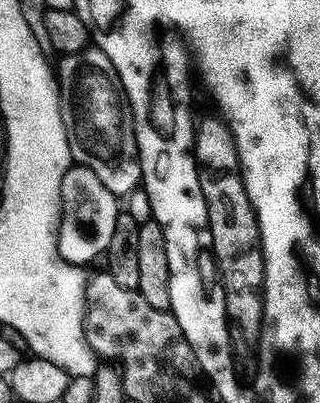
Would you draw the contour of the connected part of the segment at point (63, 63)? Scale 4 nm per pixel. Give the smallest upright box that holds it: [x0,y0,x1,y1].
[57,47,129,162]

